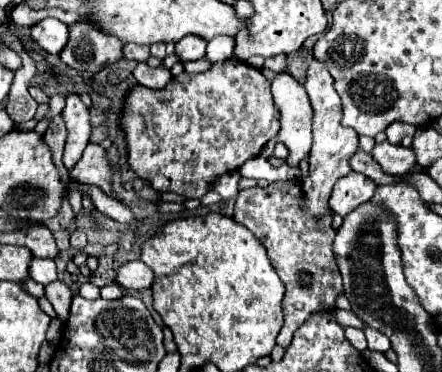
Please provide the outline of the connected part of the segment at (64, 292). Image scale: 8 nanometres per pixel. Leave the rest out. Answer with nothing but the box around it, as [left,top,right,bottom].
[46,281,74,323]

